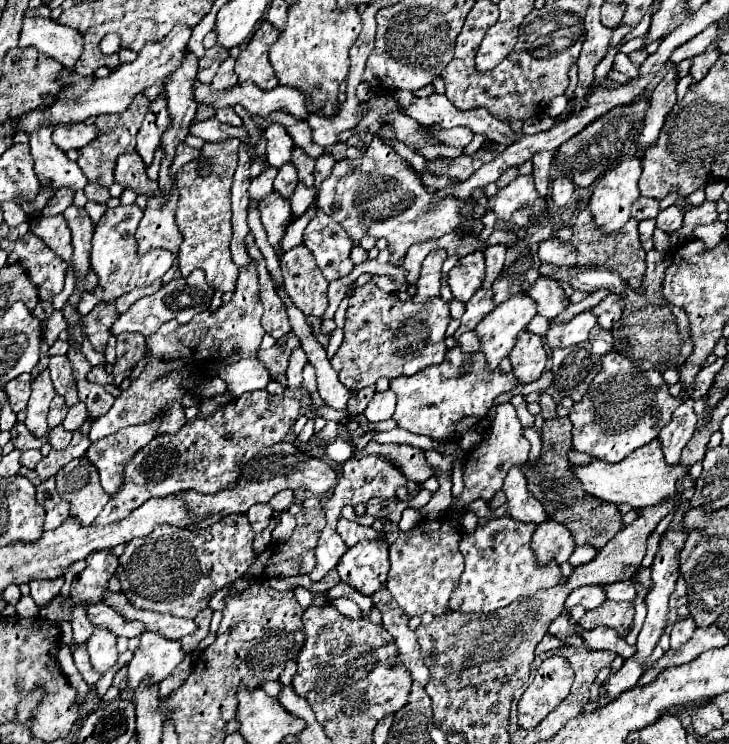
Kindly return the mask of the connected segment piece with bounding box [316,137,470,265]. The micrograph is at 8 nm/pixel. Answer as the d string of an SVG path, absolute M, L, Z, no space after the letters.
M374 137L362 157L336 161L330 177L326 177L318 187L316 205L338 221L354 241L360 241L366 235L376 239L384 237L388 241L390 265L398 265L404 261L406 249L414 243L440 239L466 223L462 209L470 199L448 195L438 203L432 203L434 195L436 191L422 185L418 173L408 161L404 161L382 139Z

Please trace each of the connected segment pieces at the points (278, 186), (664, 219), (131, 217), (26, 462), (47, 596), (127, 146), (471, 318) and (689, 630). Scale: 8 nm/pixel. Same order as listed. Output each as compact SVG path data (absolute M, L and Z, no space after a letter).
M286 163L284 167L278 169L278 175L274 179L274 191L282 195L282 199L290 201L292 199L292 193L298 185L298 175L296 175L296 169L292 163Z
M670 205L668 209L662 209L656 217L656 227L666 231L666 233L674 233L674 231L680 231L682 229L682 211L676 207L676 205Z
M118 205L114 209L108 209L104 217L96 223L94 237L92 237L92 253L90 253L90 265L92 271L98 275L98 283L104 289L104 301L112 303L120 295L154 283L160 279L174 263L174 255L164 249L148 251L148 255L136 255L136 241L134 231L142 219L142 209L136 205Z
M28 449L28 451L22 451L22 465L28 467L28 469L34 469L36 463L42 459L42 453L38 449Z
M64 577L50 579L50 581L32 581L30 583L30 595L38 607L46 607L60 593L62 585L64 585Z
M142 93L136 95L132 99L132 103L128 105L126 111L122 113L112 113L112 115L100 115L96 117L96 129L98 129L98 135L96 139L92 139L86 147L78 149L78 167L86 173L86 179L88 183L98 183L102 187L110 187L114 183L114 167L116 167L116 159L118 155L126 153L126 151L132 151L134 145L136 145L136 133L140 129L140 123L148 111L148 97L144 97Z
M478 289L478 291L474 293L474 297L466 303L466 311L464 311L462 319L460 319L458 331L454 333L454 341L458 343L458 341L460 341L460 335L462 335L464 331L472 331L472 329L484 319L484 315L488 315L494 307L496 307L496 305L492 303L492 291L490 291L490 289L488 289L488 291Z
M684 617L684 619L676 621L672 625L672 633L670 633L670 647L680 649L692 637L694 629L696 629L696 625L694 625L694 621L690 617Z

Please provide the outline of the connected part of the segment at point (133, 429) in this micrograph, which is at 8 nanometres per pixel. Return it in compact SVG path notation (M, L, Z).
M160 417L148 421L124 427L122 431L108 435L100 441L94 441L90 449L86 451L88 459L96 465L100 473L100 483L108 495L114 495L118 491L124 463L144 445L148 445L156 429L160 427Z

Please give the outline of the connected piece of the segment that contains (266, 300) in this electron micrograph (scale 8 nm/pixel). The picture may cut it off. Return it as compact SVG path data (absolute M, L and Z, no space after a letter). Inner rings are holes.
M248 233L246 237L246 247L250 251L250 255L254 259L258 259L258 277L260 277L260 299L262 299L262 305L264 305L264 315L262 315L262 327L266 329L266 333L270 333L274 339L280 339L284 337L288 331L290 331L290 325L288 325L288 315L286 315L286 307L282 305L280 297L276 295L276 289L274 289L274 283L270 279L270 273L266 269L266 263L264 263L264 257L260 255L260 251L254 247L254 241L252 241L252 235Z

